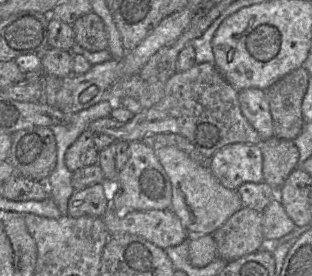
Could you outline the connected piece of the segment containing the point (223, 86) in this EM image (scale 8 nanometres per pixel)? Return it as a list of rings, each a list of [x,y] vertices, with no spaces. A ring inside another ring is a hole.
[[[199,63],[186,71],[175,72],[165,82],[161,100],[135,114],[130,121],[119,122],[109,116],[92,122],[88,129],[128,143],[152,134],[178,134],[188,139],[204,158],[211,158],[216,151],[230,144],[261,143],[260,135],[241,111],[238,92],[227,82],[215,64]]]

